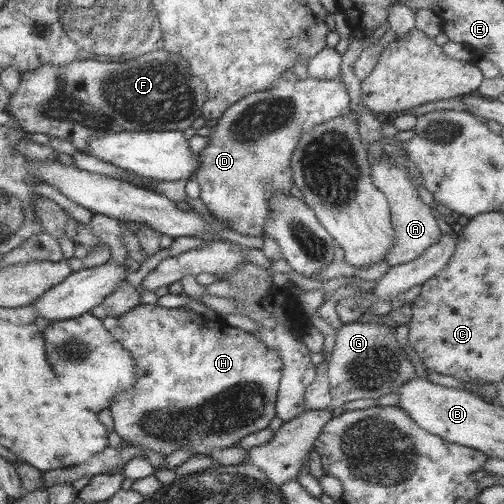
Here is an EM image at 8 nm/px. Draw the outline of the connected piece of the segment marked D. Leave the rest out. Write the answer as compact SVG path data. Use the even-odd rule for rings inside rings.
M286 70L268 89L247 94L232 104L225 110L221 119L218 119L216 126L204 131L209 136L210 143L200 151L200 167L194 176L201 185L202 202L211 214L220 222L224 222L230 230L244 236L263 236L264 224L270 212L270 196L276 192L288 194L290 188L295 185L290 158L298 144L298 138L320 124L350 115L350 101L347 88L341 79L315 79L309 76L301 80L293 70Z

